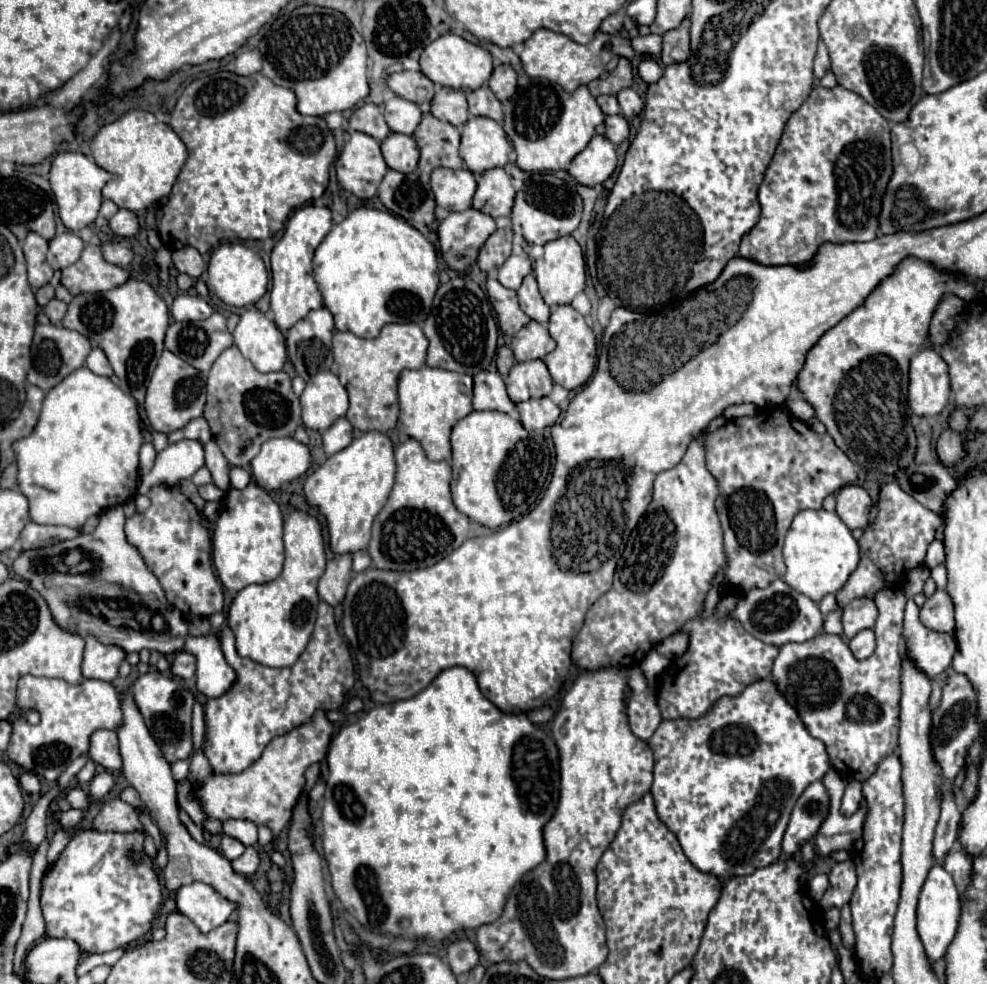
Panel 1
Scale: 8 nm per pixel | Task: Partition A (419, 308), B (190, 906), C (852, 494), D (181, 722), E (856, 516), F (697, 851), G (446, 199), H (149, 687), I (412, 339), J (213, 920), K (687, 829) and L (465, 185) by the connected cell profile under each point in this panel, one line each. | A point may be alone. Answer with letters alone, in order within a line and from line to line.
A
B J
C E
D H
F K
G L
I

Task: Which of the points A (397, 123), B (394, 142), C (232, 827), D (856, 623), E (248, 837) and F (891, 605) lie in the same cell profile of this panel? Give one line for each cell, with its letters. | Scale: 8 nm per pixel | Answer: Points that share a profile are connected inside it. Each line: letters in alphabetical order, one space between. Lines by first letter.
A
B
C E
D
F

